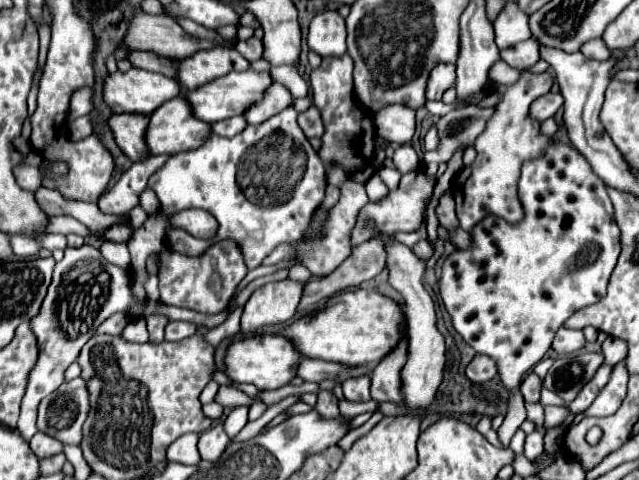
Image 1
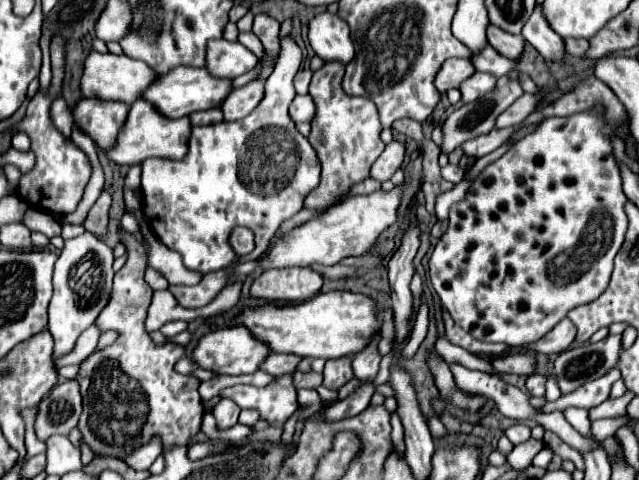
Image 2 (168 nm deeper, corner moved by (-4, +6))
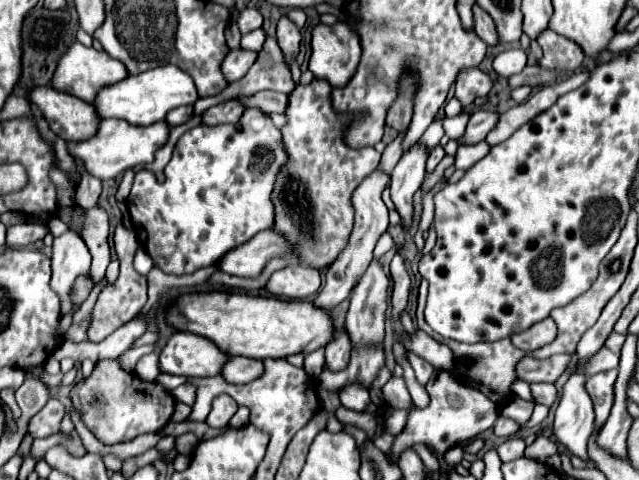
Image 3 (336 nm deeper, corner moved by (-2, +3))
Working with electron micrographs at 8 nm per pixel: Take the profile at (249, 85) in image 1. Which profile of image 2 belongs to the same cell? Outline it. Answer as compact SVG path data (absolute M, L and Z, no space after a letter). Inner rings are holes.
M175 67L171 69L171 73L159 75L155 79L155 85L147 87L147 91L143 93L141 99L145 99L147 103L155 105L157 111L161 111L163 115L175 119L175 117L183 117L189 115L193 111L201 111L201 109L211 109L217 103L225 101L227 95L231 93L231 81L225 79L215 79L209 75L207 69L199 69L199 67Z

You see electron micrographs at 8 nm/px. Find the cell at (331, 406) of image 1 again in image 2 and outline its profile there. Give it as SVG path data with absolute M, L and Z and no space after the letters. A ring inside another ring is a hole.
M339 357L339 359L329 359L325 363L325 371L323 371L323 385L329 389L341 389L347 381L351 381L353 377L353 369L351 369L351 357Z

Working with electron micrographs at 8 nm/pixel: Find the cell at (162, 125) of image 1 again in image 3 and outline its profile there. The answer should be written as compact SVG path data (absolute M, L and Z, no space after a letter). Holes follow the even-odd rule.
M109 118L101 122L101 128L97 136L85 140L85 142L67 142L69 154L79 156L85 162L85 170L99 180L109 180L117 178L121 172L141 166L141 164L151 164L155 160L155 152L165 146L169 140L169 124L167 122L157 122L151 126L137 126L129 124L127 120L117 120Z

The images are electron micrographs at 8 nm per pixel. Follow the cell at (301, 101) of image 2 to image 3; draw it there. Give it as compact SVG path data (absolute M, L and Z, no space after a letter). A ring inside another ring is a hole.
M263 90L257 92L251 98L239 98L247 108L249 106L257 106L265 112L275 112L275 114L285 114L287 106L289 106L289 96L283 92L275 92L275 90Z

